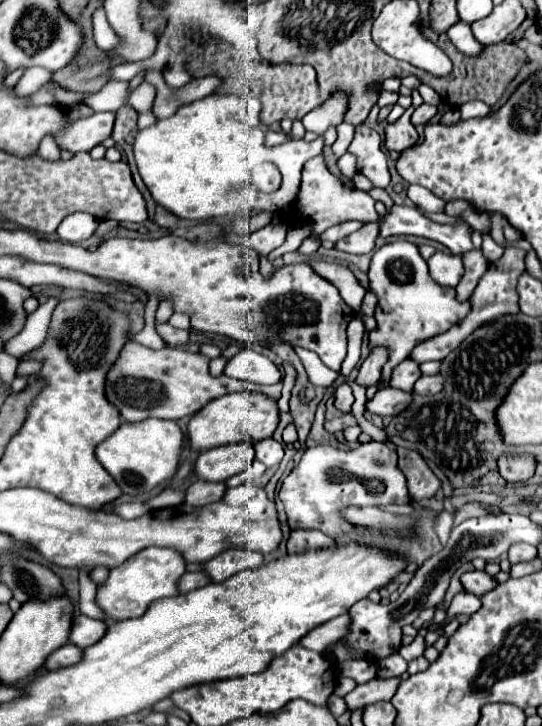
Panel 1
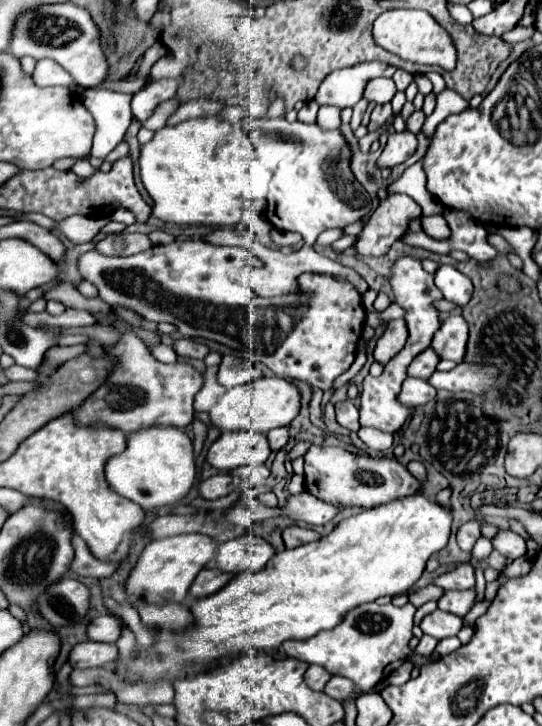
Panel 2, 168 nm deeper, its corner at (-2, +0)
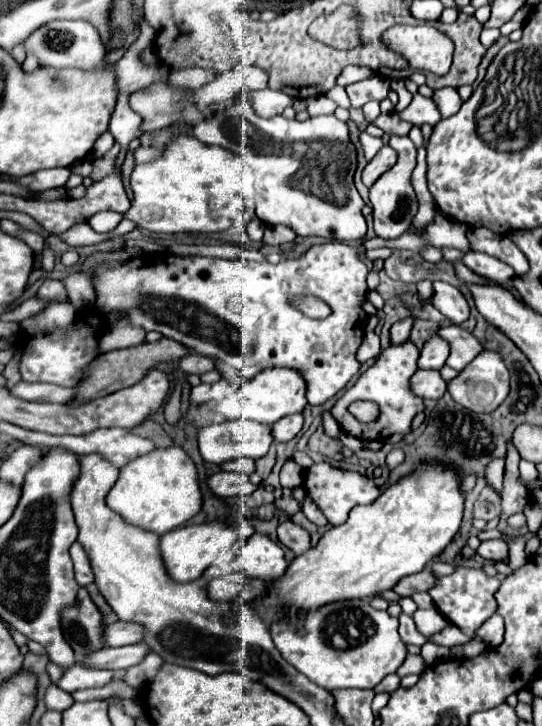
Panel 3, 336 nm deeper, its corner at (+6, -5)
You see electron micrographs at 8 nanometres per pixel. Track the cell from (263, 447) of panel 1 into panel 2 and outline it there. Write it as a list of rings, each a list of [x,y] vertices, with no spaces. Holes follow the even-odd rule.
[[[280,426],[268,432],[268,442],[270,442],[272,452],[278,452],[288,442],[288,436],[290,436],[290,426]]]

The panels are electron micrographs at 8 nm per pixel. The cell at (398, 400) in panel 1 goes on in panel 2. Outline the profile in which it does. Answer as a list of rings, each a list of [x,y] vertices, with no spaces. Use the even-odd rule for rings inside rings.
[[[406,378],[400,392],[400,402],[406,406],[422,406],[436,398],[436,388],[426,378]]]

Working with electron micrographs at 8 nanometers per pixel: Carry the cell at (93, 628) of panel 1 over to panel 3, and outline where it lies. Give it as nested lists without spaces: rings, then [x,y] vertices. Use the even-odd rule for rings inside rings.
[[[116,621],[116,623],[104,625],[102,637],[104,637],[106,645],[110,645],[110,647],[122,647],[122,645],[140,643],[142,637],[144,637],[144,629],[140,625],[136,625],[136,623]]]

